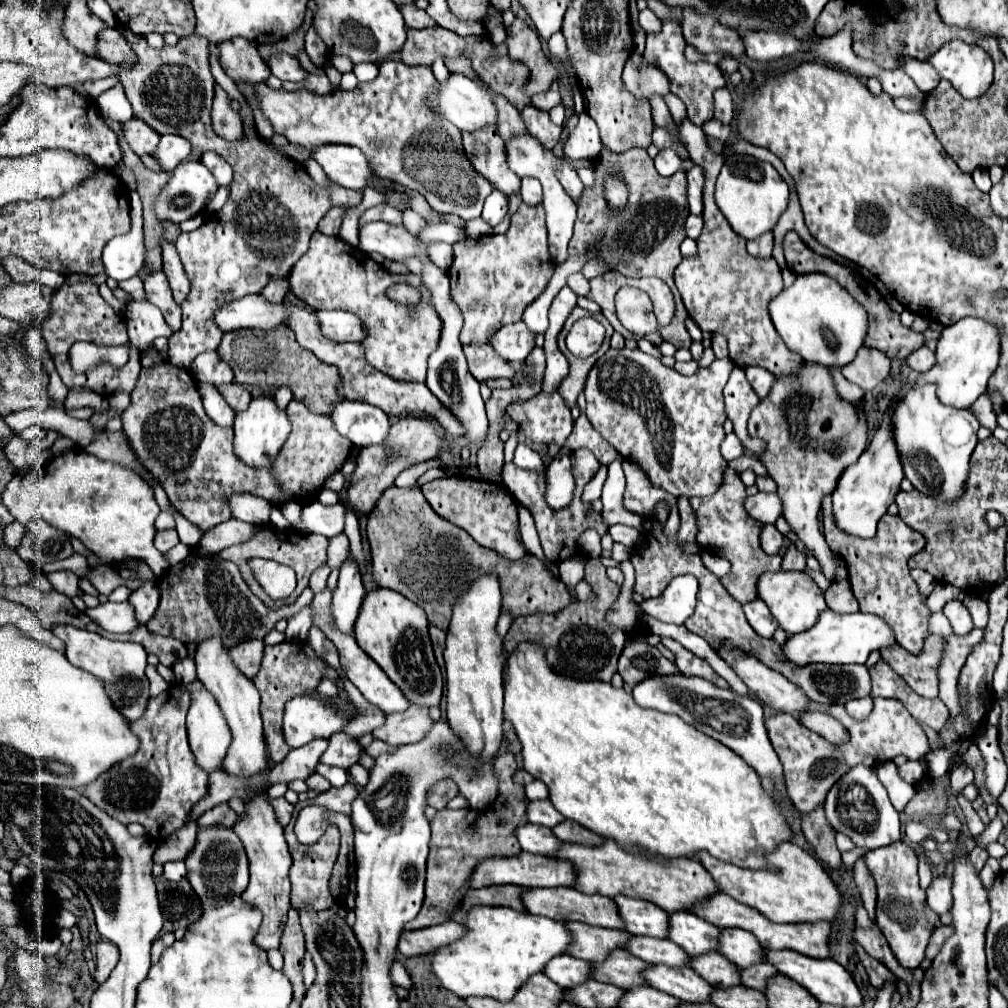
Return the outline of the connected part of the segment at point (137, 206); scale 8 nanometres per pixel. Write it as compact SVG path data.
M137 191L130 192L131 232L113 238L103 250L105 274L117 282L133 278L145 264L143 246L143 210Z

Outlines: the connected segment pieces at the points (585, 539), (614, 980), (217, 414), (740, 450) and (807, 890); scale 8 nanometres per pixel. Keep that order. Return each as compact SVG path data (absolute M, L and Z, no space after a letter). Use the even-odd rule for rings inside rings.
M585 530L581 534L581 550L589 556L589 558L599 558L601 556L601 538L597 534L597 530Z
M613 950L605 962L593 964L593 978L599 980L599 982L605 982L605 984L615 984L615 986L619 986L623 990L631 990L631 986L647 984L647 982L643 982L643 976L641 976L643 966L649 966L649 964L645 964L641 958L635 958L631 952L627 952L627 950Z
M199 384L199 394L203 398L203 408L205 412L209 414L209 418L217 424L217 426L223 426L223 428L229 428L233 426L233 410L231 406L227 406L227 402L223 400L223 396L211 388L209 384Z
M727 434L723 444L721 444L721 454L723 454L725 460L735 460L741 454L745 454L745 448L743 448L743 444L739 442L739 438L735 434Z
M785 842L773 854L769 854L769 862L773 866L779 866L779 874L767 870L743 870L729 862L719 862L707 852L701 852L699 860L715 878L723 894L729 894L741 904L757 908L773 922L835 922L835 918L839 916L841 892L837 884L831 880L823 864L801 850L797 844Z

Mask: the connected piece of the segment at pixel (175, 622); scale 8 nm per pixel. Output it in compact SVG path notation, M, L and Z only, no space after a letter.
M191 548L189 556L183 562L171 566L171 570L167 570L163 578L155 578L155 582L161 592L161 600L155 616L147 622L147 628L155 634L179 638L185 644L189 642L197 644L209 636L221 636L223 644L227 648L233 648L235 644L251 638L265 638L265 634L275 626L275 618L271 616L271 610L249 590L249 586L239 574L239 568L233 562L223 560L219 554L211 554L211 552L199 554L199 548Z

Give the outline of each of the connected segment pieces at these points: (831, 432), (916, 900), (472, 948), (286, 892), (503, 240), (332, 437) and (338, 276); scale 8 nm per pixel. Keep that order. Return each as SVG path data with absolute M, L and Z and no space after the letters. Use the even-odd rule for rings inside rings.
M807 362L797 376L777 380L771 394L755 406L749 418L749 436L761 438L767 444L759 460L777 482L783 516L805 548L817 558L829 582L835 578L837 564L819 530L821 500L835 490L841 472L867 448L867 422L855 414L857 410L851 404L833 388L829 368Z
M893 842L891 846L883 846L879 850L871 850L865 854L867 868L873 872L877 882L877 926L885 934L893 954L897 956L899 964L905 968L917 968L925 958L925 948L935 926L927 920L925 906L927 896L925 890L919 886L917 876L917 856L915 850L905 842Z
M479 906L467 916L467 934L433 954L433 972L439 982L461 998L487 996L509 1002L531 974L543 972L547 962L569 950L573 936L563 922L515 912L511 908Z
M257 796L255 800L247 802L247 818L237 820L233 826L237 836L241 838L245 852L249 856L249 868L251 868L251 880L247 890L243 892L243 900L251 902L263 912L263 922L261 928L255 936L257 946L263 950L279 948L279 938L283 934L283 926L287 922L287 912L291 908L291 886L289 886L289 866L291 866L291 856L287 850L287 842L283 836L283 828L279 826L273 808L269 806L267 796Z
M521 204L511 216L511 226L503 236L465 236L453 244L453 250L455 258L447 276L451 280L451 300L463 314L461 344L485 344L499 326L519 322L525 306L547 288L555 266L547 246L543 206Z
M291 400L285 412L291 422L291 434L283 444L279 458L273 462L271 470L275 470L275 478L279 478L279 486L283 486L283 490L303 494L303 500L311 500L323 488L323 478L341 470L343 462L351 454L353 444L349 438L339 436L327 414L313 414L303 402Z
M319 232L311 236L309 250L299 258L299 262L291 270L293 276L289 274L289 282L293 284L293 294L307 302L311 310L347 310L363 320L363 324L369 330L369 336L363 340L363 348L371 366L389 374L395 380L425 382L427 358L437 350L443 326L439 322L439 314L431 310L431 294L423 286L421 278L413 274L389 274L369 254L363 254L363 250L349 246L337 236L325 236ZM397 282L417 286L423 292L423 302L415 308L391 302L385 296L385 290ZM411 310L415 312L413 318Z

